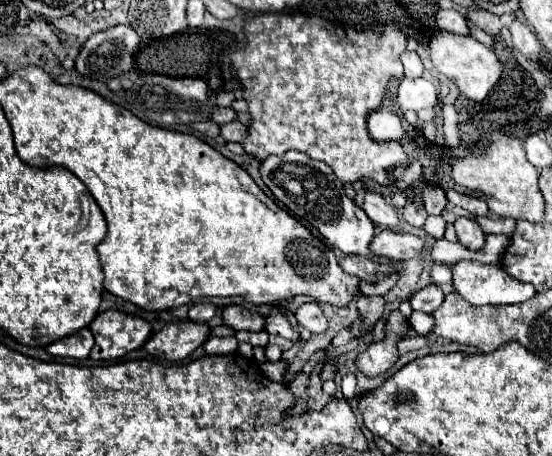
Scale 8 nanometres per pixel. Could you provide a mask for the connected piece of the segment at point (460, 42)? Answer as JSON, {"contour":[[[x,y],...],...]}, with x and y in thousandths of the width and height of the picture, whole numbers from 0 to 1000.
{"contour":[[[795,68],[788,81],[781,81],[777,116],[781,138],[792,147],[792,156],[813,169],[857,221],[875,221],[882,204],[893,195],[893,186],[904,178],[911,156],[900,121],[875,94],[861,90],[853,77],[824,77],[813,68]]]}

